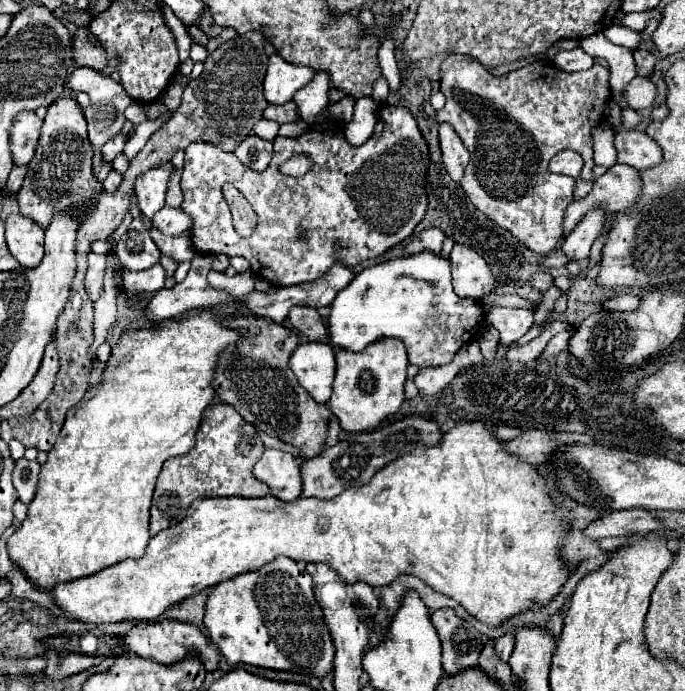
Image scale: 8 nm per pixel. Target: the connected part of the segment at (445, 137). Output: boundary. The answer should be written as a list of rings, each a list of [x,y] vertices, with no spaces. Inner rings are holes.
[[[440,124],[440,146],[442,146],[442,162],[452,180],[460,180],[464,168],[470,160],[466,146],[460,142],[460,136],[448,124]]]

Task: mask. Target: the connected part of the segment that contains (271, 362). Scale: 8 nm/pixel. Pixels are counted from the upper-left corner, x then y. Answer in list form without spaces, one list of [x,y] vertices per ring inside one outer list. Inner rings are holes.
[[[236,316],[228,326],[242,330],[248,340],[220,356],[214,378],[218,396],[226,404],[232,404],[238,414],[258,430],[296,446],[300,450],[300,460],[316,458],[326,448],[330,410],[328,404],[318,404],[298,384],[288,366],[288,358],[298,346],[298,334],[282,324],[266,322],[260,316]]]

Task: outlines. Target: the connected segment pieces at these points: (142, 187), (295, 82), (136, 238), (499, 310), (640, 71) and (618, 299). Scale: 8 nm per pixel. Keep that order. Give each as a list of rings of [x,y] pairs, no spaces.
[[[166,162],[136,178],[134,190],[138,196],[138,208],[144,216],[152,218],[152,214],[164,206],[164,198],[172,174],[174,174],[174,166],[172,162]]]
[[[270,56],[266,78],[264,78],[264,98],[270,104],[284,104],[304,88],[304,84],[314,78],[316,70],[300,64],[290,64],[282,56]]]
[[[134,218],[128,232],[116,244],[116,254],[126,270],[146,270],[160,260],[160,250],[150,238],[142,218]]]
[[[492,306],[486,312],[486,320],[500,332],[500,342],[508,346],[522,338],[532,328],[534,312],[530,308]]]
[[[638,48],[634,52],[634,62],[636,62],[636,74],[648,78],[654,72],[656,56],[650,50],[646,50],[646,48]]]
[[[622,294],[622,296],[614,296],[612,300],[608,300],[604,304],[604,308],[608,310],[620,310],[620,312],[632,312],[640,306],[642,302],[642,296],[636,296],[636,294]]]

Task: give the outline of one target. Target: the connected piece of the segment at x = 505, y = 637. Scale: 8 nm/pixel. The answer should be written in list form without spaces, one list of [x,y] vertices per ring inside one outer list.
[[[502,634],[500,638],[496,638],[496,652],[504,662],[508,662],[512,648],[514,648],[514,636],[512,634]]]

